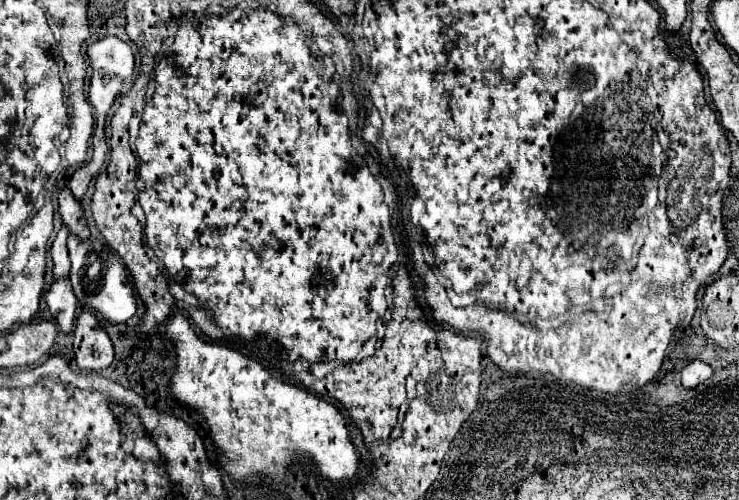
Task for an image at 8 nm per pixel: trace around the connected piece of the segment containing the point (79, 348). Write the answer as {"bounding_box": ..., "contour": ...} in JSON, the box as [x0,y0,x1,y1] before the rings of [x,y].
{"bounding_box":[74,311,114,371],"contour":[[[84,311],[74,329],[74,357],[80,371],[106,369],[114,359],[112,341],[96,315]]]}

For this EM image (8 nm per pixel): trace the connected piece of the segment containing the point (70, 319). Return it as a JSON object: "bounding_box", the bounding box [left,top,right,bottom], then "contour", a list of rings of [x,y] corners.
{"bounding_box":[44,279,76,333],"contour":[[[68,279],[54,281],[50,291],[44,295],[50,313],[62,333],[70,333],[74,327],[74,313],[76,313],[76,297],[72,293],[72,285]]]}

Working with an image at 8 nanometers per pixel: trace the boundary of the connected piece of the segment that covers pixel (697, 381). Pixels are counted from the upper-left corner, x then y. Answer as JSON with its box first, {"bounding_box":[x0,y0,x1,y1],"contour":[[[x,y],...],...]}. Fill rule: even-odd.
{"bounding_box":[682,361,712,389],"contour":[[[692,361],[690,365],[686,365],[682,369],[682,385],[686,389],[696,389],[706,379],[710,379],[710,375],[712,375],[712,367],[710,365],[706,365],[704,361]]]}

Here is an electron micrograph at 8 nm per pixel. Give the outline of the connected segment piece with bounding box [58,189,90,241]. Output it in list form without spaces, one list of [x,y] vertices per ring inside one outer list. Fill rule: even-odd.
[[[64,189],[58,197],[60,201],[60,217],[62,217],[62,223],[68,227],[68,231],[76,237],[80,237],[82,241],[86,241],[90,237],[90,231],[86,227],[86,219],[84,219],[84,211],[80,207],[80,203],[74,199],[74,195]]]

